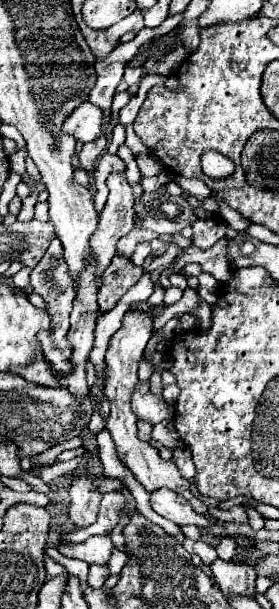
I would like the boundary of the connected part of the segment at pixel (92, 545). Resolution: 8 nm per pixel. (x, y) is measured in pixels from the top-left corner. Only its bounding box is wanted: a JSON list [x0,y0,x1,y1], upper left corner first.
[57,535,113,565]

